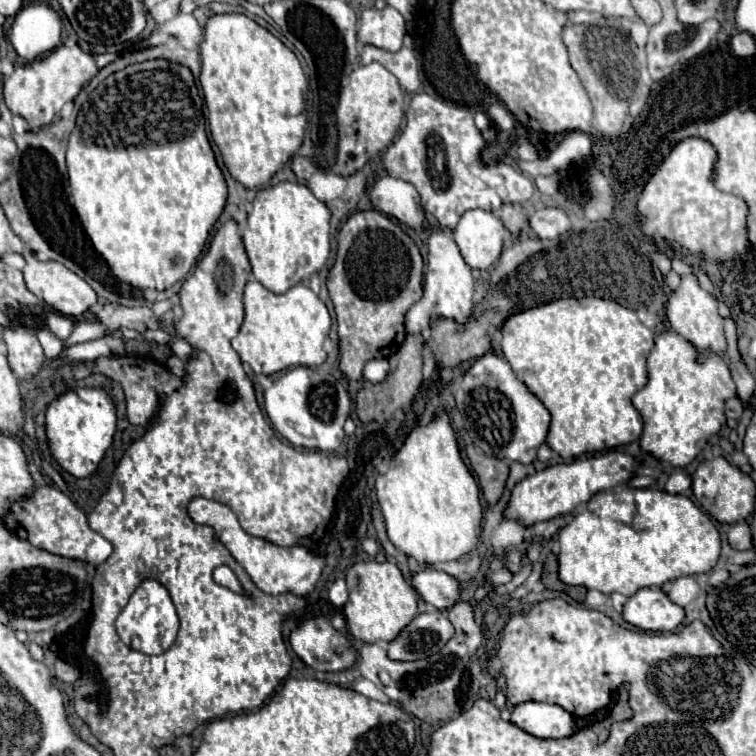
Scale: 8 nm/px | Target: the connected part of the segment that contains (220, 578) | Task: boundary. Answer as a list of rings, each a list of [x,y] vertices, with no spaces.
[[[219,566],[215,570],[215,582],[225,586],[225,588],[229,588],[229,590],[233,590],[233,592],[237,592],[237,594],[245,594],[245,590],[241,588],[237,576],[233,574],[233,570],[229,566]]]

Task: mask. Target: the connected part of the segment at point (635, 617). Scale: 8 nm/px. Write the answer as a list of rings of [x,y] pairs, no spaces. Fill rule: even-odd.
[[[643,588],[623,606],[623,620],[647,632],[673,632],[685,618],[685,610],[675,606],[661,588]]]

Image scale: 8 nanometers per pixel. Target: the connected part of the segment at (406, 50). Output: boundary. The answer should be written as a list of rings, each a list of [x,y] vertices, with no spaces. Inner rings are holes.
[[[405,36],[403,48],[399,52],[387,52],[371,44],[361,46],[361,62],[379,62],[383,64],[389,72],[393,72],[399,80],[399,86],[403,92],[417,92],[419,88],[419,64],[415,58],[413,50],[413,40],[411,36]]]

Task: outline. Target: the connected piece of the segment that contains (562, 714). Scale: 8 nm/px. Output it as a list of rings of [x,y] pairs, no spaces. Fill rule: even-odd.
[[[545,702],[517,704],[511,722],[537,738],[565,738],[573,734],[573,716],[561,706]]]

